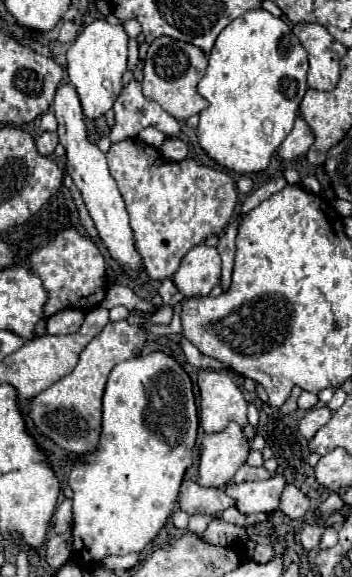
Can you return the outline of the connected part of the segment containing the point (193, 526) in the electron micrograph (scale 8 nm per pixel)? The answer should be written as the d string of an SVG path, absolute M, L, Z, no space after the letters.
M193 514L191 520L189 520L189 530L191 530L193 534L201 536L209 522L211 522L211 516L209 516L209 514Z

